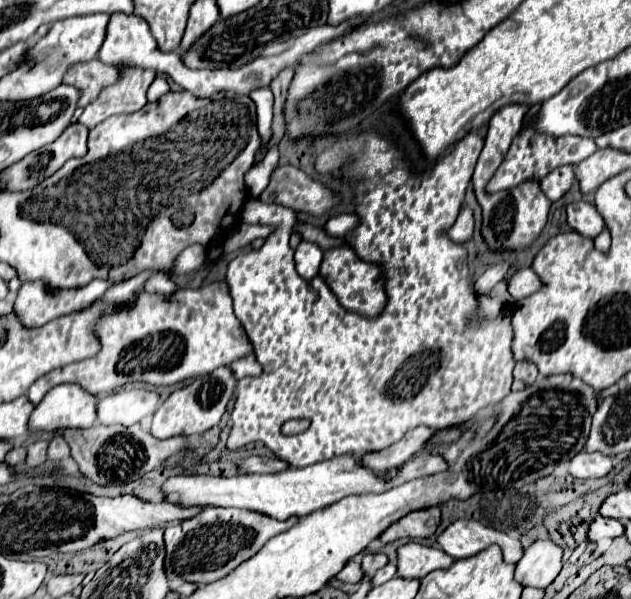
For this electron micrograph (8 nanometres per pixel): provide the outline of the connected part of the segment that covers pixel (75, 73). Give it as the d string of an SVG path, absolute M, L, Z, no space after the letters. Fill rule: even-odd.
M93 59L91 63L81 63L79 67L71 67L63 83L83 87L83 103L79 103L79 107L85 107L101 93L103 87L109 87L121 79L121 71L119 75L117 71L119 71L117 67L103 65L103 63L97 63L97 59Z

